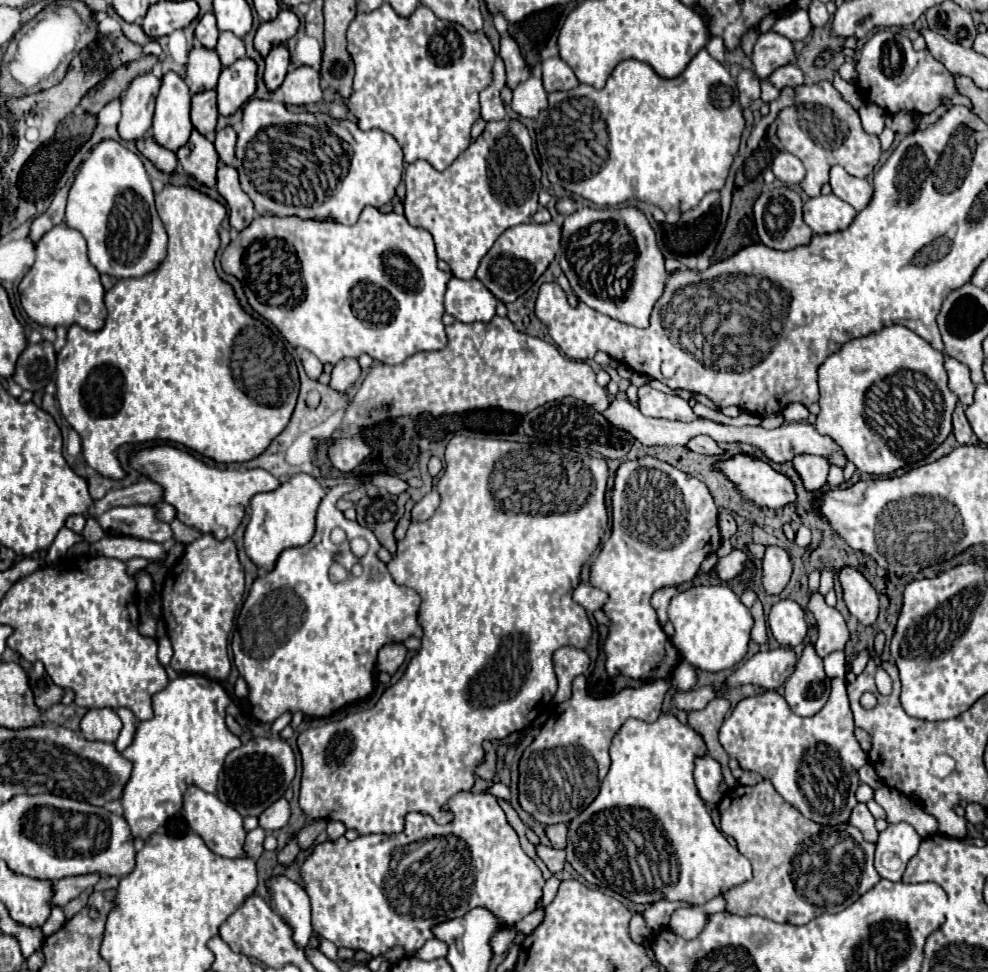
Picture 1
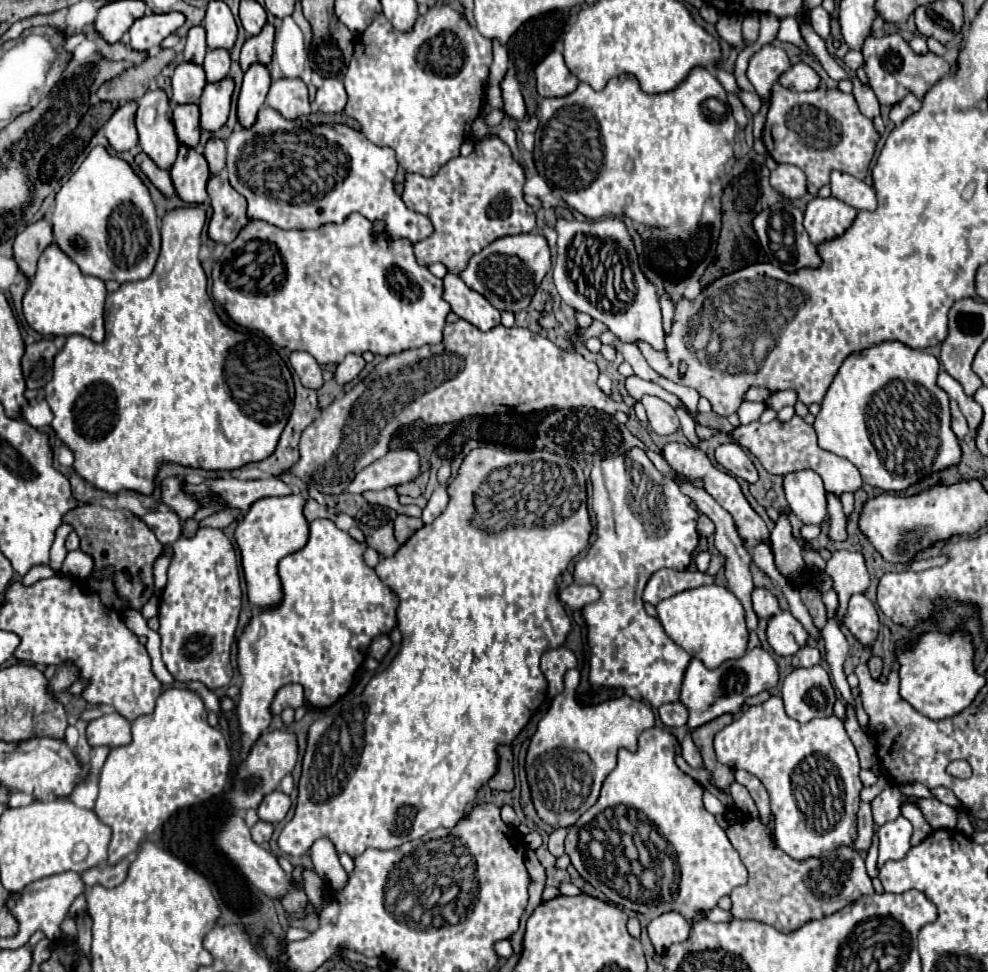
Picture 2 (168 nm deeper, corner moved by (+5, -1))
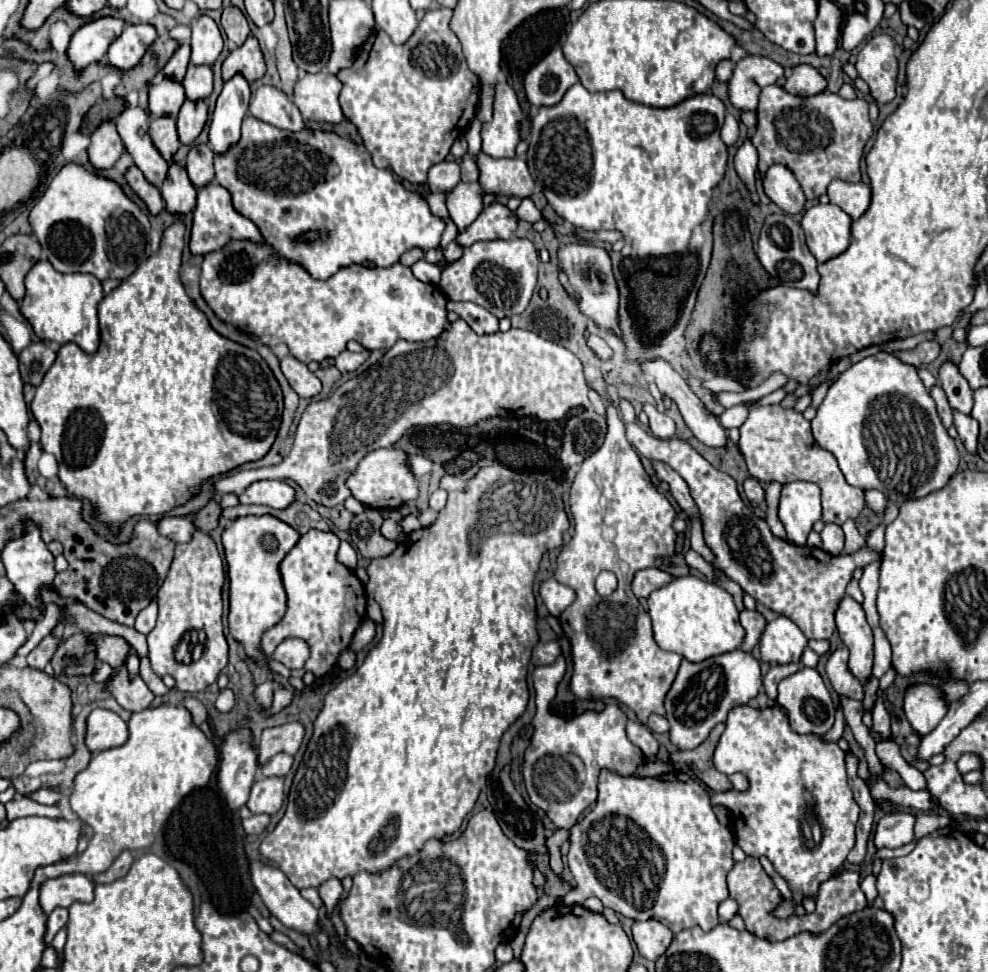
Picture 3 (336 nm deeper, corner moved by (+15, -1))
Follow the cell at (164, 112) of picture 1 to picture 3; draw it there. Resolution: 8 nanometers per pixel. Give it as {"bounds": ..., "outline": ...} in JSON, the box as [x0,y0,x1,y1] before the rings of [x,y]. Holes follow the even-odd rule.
{"bounds":[115,107,169,187],"outline":[[[129,107],[115,119],[115,127],[129,155],[133,157],[133,163],[141,169],[149,183],[159,187],[167,177],[169,163],[157,153],[157,149],[151,143],[149,115],[139,107]]]}

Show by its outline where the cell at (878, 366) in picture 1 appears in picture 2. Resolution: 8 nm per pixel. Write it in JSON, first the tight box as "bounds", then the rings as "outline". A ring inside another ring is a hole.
{"bounds":[813,341,961,493],"outline":[[[881,341],[873,347],[851,353],[845,357],[839,373],[831,381],[821,403],[821,411],[815,417],[813,427],[817,431],[819,445],[851,461],[859,469],[863,483],[891,493],[905,491],[921,477],[955,465],[961,457],[961,449],[949,425],[949,397],[939,389],[937,373],[939,361],[935,355],[903,345],[901,341]]]}

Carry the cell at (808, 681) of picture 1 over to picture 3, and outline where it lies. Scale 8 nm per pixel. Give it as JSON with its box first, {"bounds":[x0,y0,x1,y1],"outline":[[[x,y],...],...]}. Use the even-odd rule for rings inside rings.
{"bounds":[777,667,835,735],"outline":[[[803,667],[797,673],[793,673],[787,679],[783,679],[779,683],[777,703],[783,705],[789,711],[789,723],[791,723],[791,729],[795,733],[801,733],[801,735],[807,735],[807,733],[823,735],[823,733],[827,733],[833,727],[835,705],[833,705],[833,699],[829,695],[821,675],[815,669]]]}

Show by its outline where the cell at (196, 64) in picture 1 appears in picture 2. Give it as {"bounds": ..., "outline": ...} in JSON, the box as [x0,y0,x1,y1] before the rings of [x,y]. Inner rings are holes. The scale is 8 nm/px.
{"bounds":[171,61,207,103],"outline":[[[183,61],[175,67],[171,83],[173,103],[199,103],[199,97],[207,85],[207,77],[203,77],[201,65],[191,65],[191,61]]]}

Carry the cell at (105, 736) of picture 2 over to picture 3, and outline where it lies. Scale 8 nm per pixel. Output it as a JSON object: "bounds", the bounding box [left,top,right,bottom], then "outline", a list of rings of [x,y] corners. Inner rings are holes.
{"bounds":[85,709,129,753],"outline":[[[95,709],[87,719],[85,743],[93,753],[113,749],[129,739],[127,723],[113,711]]]}

